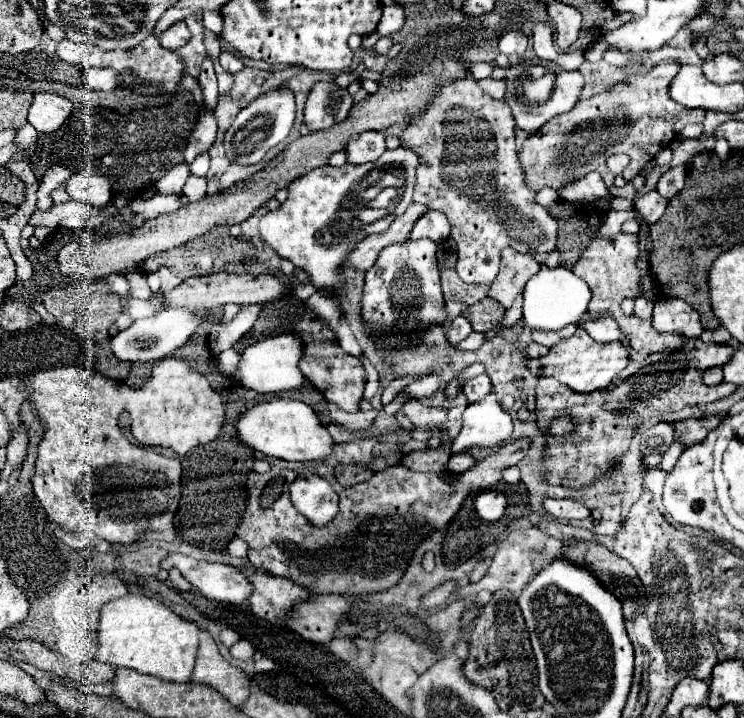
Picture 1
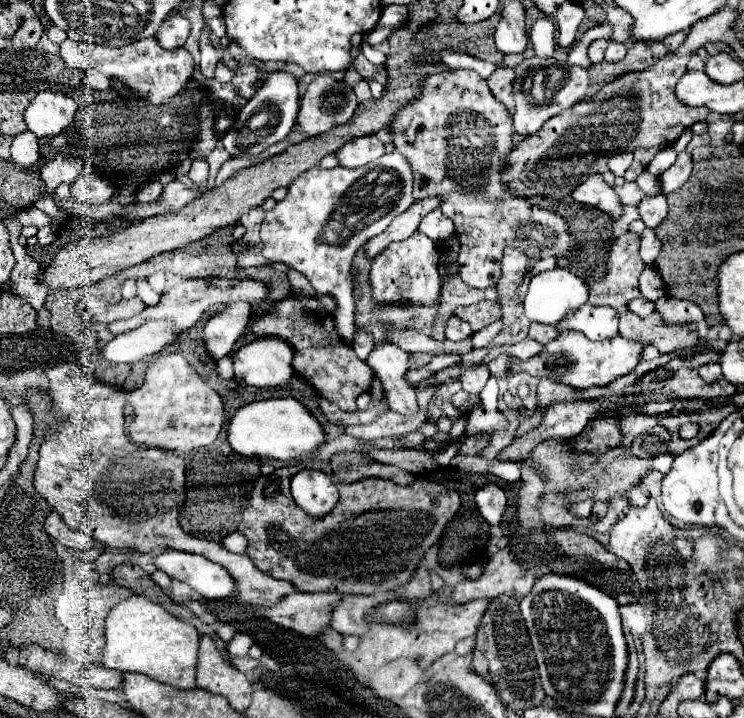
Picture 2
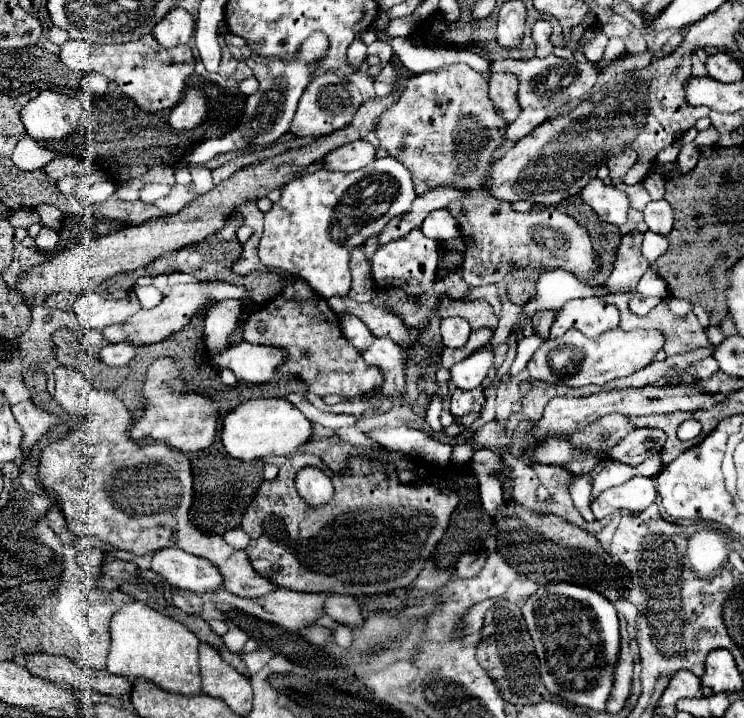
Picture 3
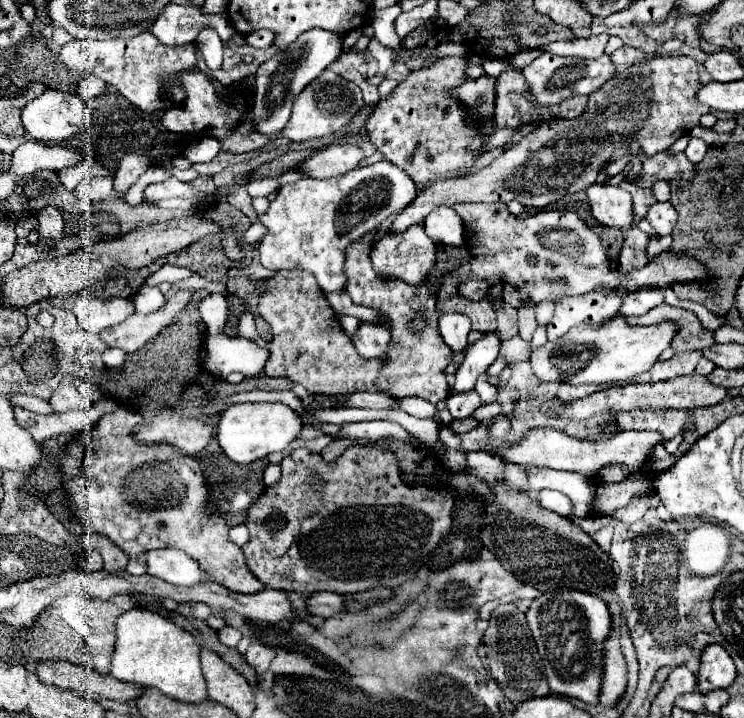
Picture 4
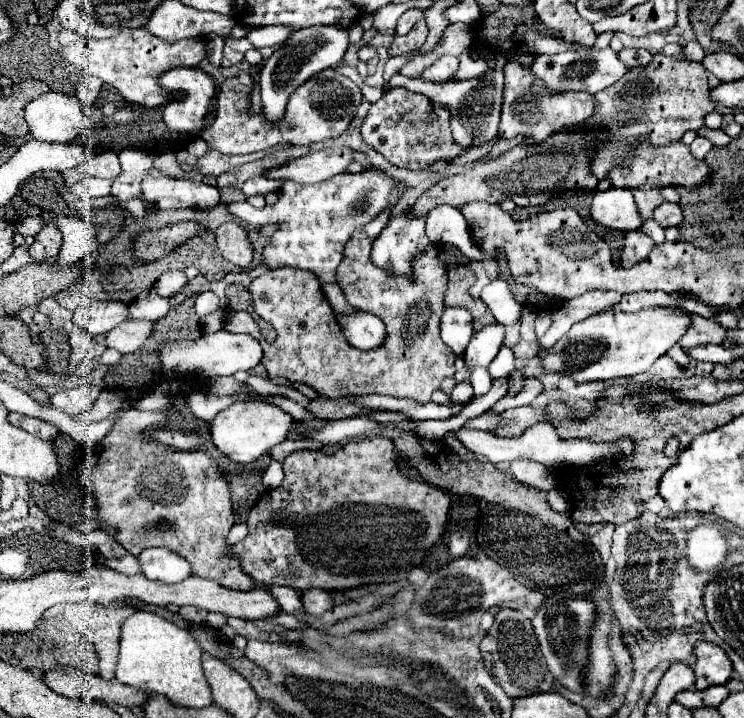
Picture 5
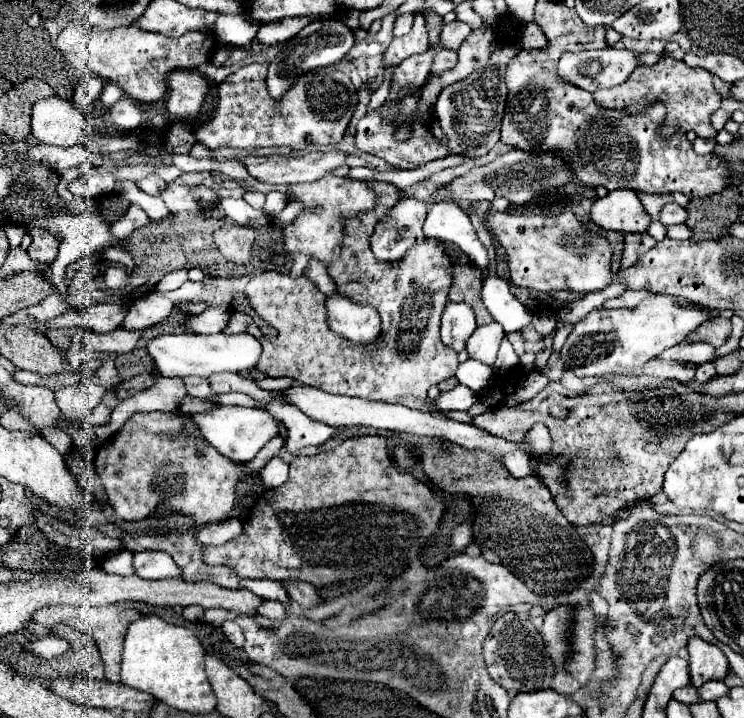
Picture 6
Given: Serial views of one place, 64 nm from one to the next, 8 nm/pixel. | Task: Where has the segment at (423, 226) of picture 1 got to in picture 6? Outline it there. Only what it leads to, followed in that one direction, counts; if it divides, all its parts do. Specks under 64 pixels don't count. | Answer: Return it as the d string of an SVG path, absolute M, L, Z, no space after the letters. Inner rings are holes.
M456 202L432 204L424 222L424 234L426 238L436 238L440 242L452 242L460 246L478 268L488 266L486 246L480 242L468 214Z

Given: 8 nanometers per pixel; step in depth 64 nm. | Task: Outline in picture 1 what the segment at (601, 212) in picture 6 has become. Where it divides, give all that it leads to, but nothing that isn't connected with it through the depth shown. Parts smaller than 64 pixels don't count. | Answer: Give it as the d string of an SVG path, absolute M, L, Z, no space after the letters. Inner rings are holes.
M590 172L588 176L564 186L560 190L560 198L568 202L594 202L594 200L612 200L610 190L598 172Z

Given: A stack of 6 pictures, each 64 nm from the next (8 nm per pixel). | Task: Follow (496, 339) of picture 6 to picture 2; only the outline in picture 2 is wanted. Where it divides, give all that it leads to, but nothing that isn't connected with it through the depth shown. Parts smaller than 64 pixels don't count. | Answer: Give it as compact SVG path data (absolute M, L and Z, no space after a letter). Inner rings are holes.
M464 364L464 366L454 366L454 368L445 368L436 372L431 378L431 383L420 383L416 389L423 391L430 389L435 392L439 386L449 378L456 378L462 382L462 388L470 394L480 394L482 388L488 382L488 366L486 364Z

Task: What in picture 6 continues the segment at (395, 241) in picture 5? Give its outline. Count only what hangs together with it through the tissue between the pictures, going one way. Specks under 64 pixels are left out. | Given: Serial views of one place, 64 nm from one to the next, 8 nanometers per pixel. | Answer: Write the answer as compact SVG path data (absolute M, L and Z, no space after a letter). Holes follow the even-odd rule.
M402 196L398 204L386 214L372 234L372 252L380 260L400 260L404 252L424 240L422 224L428 206L414 196Z

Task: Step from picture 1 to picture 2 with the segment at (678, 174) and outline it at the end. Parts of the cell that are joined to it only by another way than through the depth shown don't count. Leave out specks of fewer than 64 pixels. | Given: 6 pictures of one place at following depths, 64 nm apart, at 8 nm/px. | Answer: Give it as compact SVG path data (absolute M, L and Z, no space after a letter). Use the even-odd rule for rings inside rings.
M680 152L678 160L660 176L660 184L662 184L662 192L674 192L676 188L680 188L688 176L692 172L692 154L688 152Z

